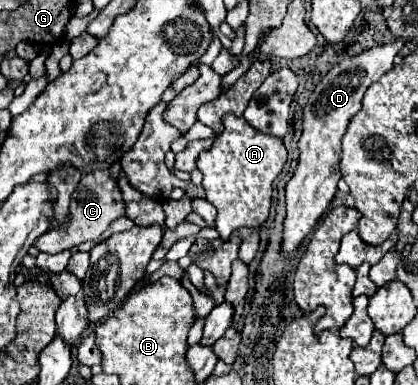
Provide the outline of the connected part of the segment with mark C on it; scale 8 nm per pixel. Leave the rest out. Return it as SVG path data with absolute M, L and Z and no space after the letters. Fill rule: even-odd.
M111 169L85 173L71 195L71 223L67 229L51 229L35 241L35 247L45 253L59 253L65 249L73 249L83 241L99 241L101 235L109 229L109 225L125 215L125 201L123 193L117 187L117 181Z

